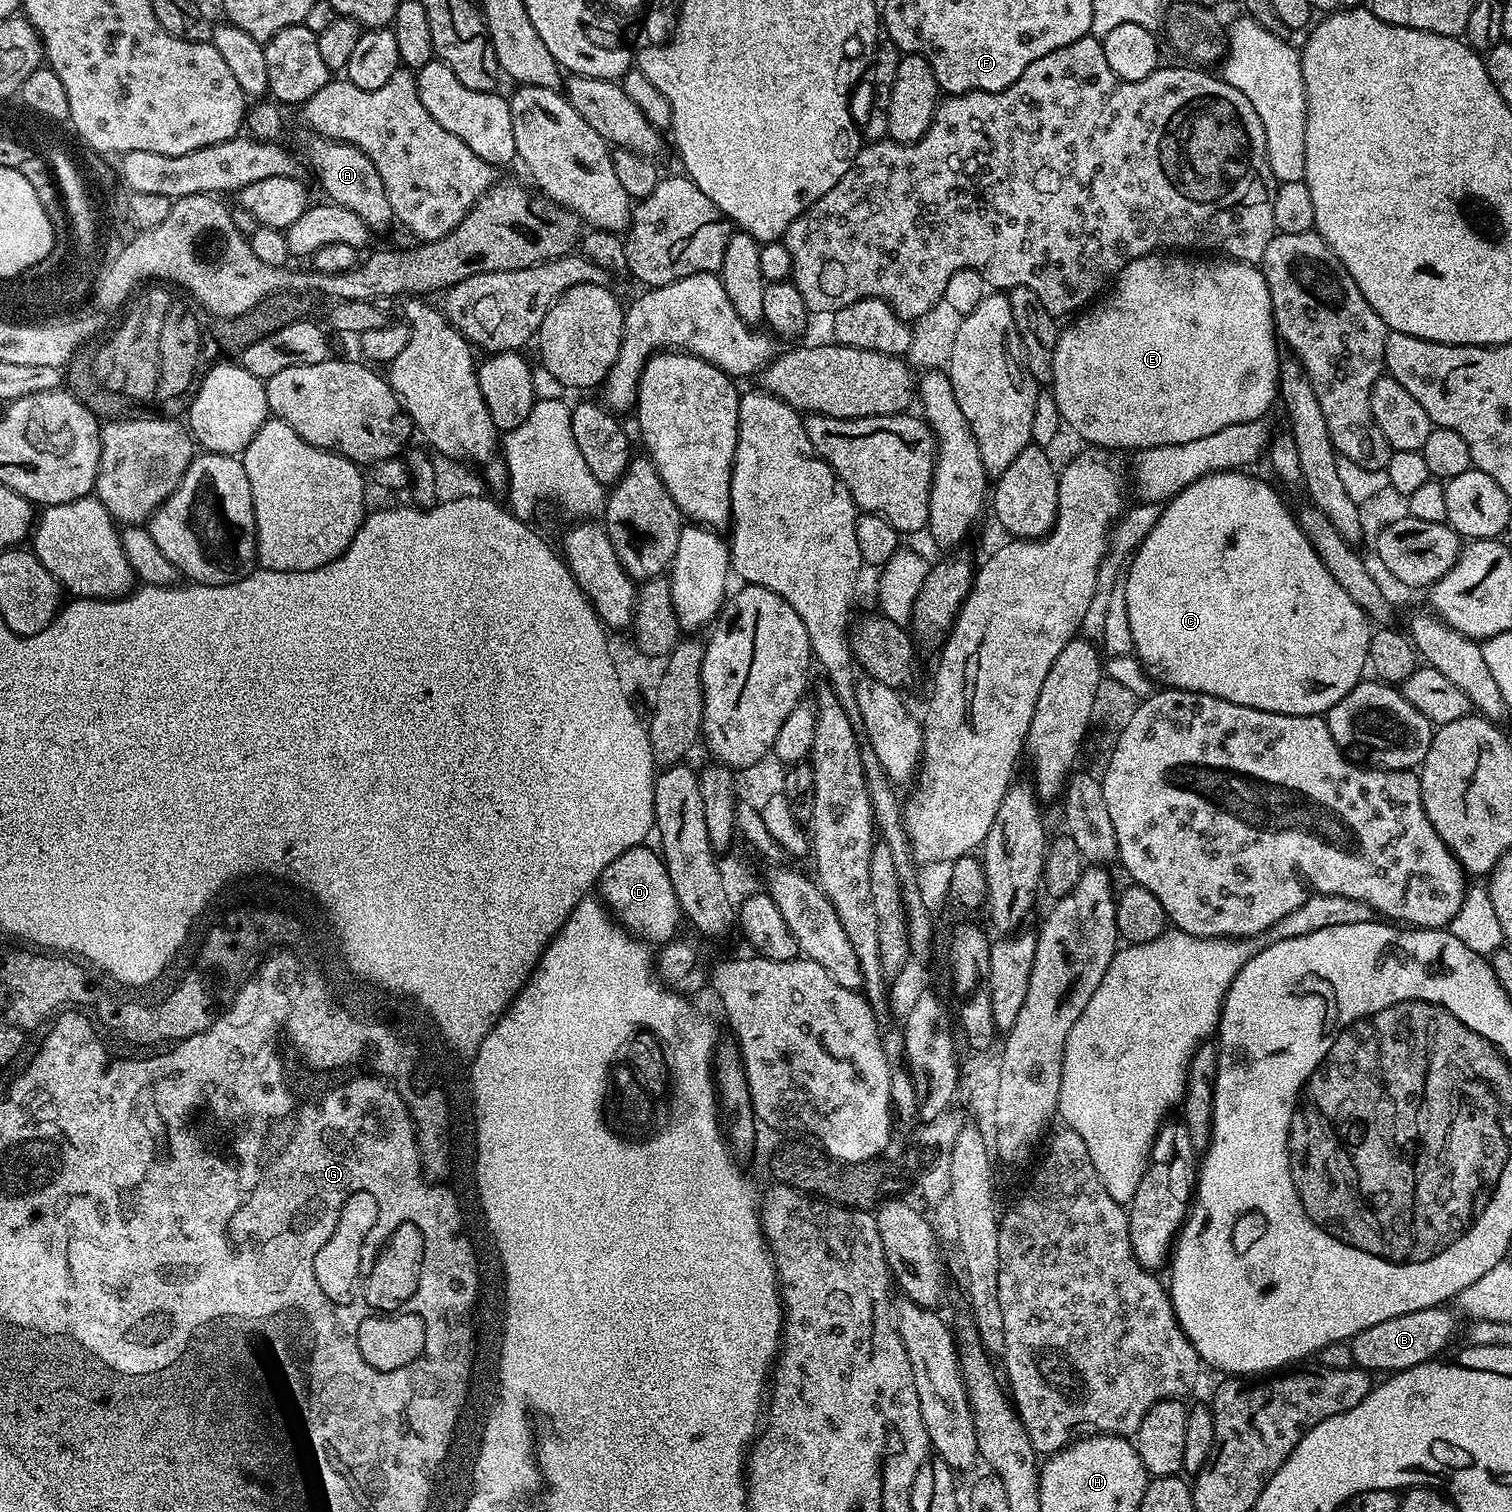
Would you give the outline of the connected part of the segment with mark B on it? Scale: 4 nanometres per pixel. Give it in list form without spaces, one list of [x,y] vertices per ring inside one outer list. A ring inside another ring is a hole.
[[[1444,1306],[1418,1310],[1402,1314],[1398,1318],[1386,1318],[1386,1322],[1378,1322],[1378,1326],[1362,1330],[1350,1341],[1354,1350],[1355,1367],[1363,1368],[1369,1374],[1391,1374],[1406,1370],[1410,1366],[1418,1366],[1427,1360],[1437,1359],[1443,1353],[1440,1351],[1451,1342],[1452,1335],[1456,1332],[1457,1313],[1447,1312],[1448,1310]]]

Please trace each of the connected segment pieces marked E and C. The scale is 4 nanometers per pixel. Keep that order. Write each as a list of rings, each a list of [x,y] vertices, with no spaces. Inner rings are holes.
[[[1153,254],[1143,256],[1137,260],[1130,261],[1125,264],[1124,269],[1119,274],[1118,279],[1111,285],[1107,294],[1101,295],[1087,310],[1081,311],[1075,317],[1073,324],[1068,324],[1059,329],[1056,337],[1056,349],[1054,352],[1054,378],[1052,379],[1050,388],[1052,396],[1056,399],[1056,408],[1060,411],[1060,416],[1065,421],[1067,427],[1077,431],[1081,441],[1085,445],[1095,446],[1098,448],[1107,448],[1109,450],[1121,450],[1120,448],[1132,448],[1131,450],[1139,450],[1142,448],[1157,448],[1158,446],[1170,446],[1171,444],[1181,444],[1182,442],[1194,442],[1194,438],[1206,438],[1206,434],[1218,434],[1218,430],[1222,430],[1226,426],[1234,426],[1242,422],[1254,422],[1255,420],[1264,420],[1267,412],[1271,410],[1272,403],[1275,405],[1278,400],[1278,389],[1280,386],[1280,362],[1282,353],[1276,349],[1278,345],[1278,333],[1276,330],[1276,322],[1272,319],[1272,303],[1270,302],[1270,290],[1266,286],[1266,278],[1263,271],[1257,265],[1243,264],[1241,260],[1233,260],[1231,258],[1216,258],[1220,260],[1195,260],[1192,254]]]
[[[1233,470],[1230,472],[1211,472],[1208,476],[1198,478],[1194,482],[1190,482],[1181,490],[1178,495],[1173,496],[1160,508],[1160,517],[1154,526],[1154,530],[1150,530],[1150,534],[1146,534],[1146,538],[1140,543],[1134,555],[1131,557],[1130,563],[1126,568],[1126,575],[1123,577],[1123,583],[1126,592],[1126,609],[1129,610],[1130,630],[1133,634],[1133,646],[1135,648],[1134,656],[1144,663],[1144,668],[1156,680],[1161,680],[1161,685],[1170,688],[1180,688],[1184,692],[1201,692],[1202,694],[1210,694],[1222,698],[1226,702],[1234,702],[1238,706],[1250,706],[1254,710],[1266,710],[1267,712],[1277,712],[1278,714],[1290,714],[1291,716],[1319,716],[1326,714],[1338,702],[1342,702],[1342,698],[1346,698],[1346,694],[1350,694],[1350,690],[1354,690],[1354,686],[1359,684],[1366,672],[1368,664],[1368,643],[1372,637],[1370,631],[1369,617],[1358,606],[1358,602],[1354,602],[1354,598],[1350,598],[1350,594],[1346,594],[1346,590],[1342,590],[1342,586],[1338,586],[1338,582],[1334,582],[1330,570],[1326,570],[1326,566],[1318,558],[1318,554],[1313,550],[1312,543],[1306,538],[1306,534],[1300,528],[1299,519],[1284,505],[1284,500],[1267,484],[1264,480],[1259,480],[1256,476],[1247,476],[1249,473],[1244,470]]]

